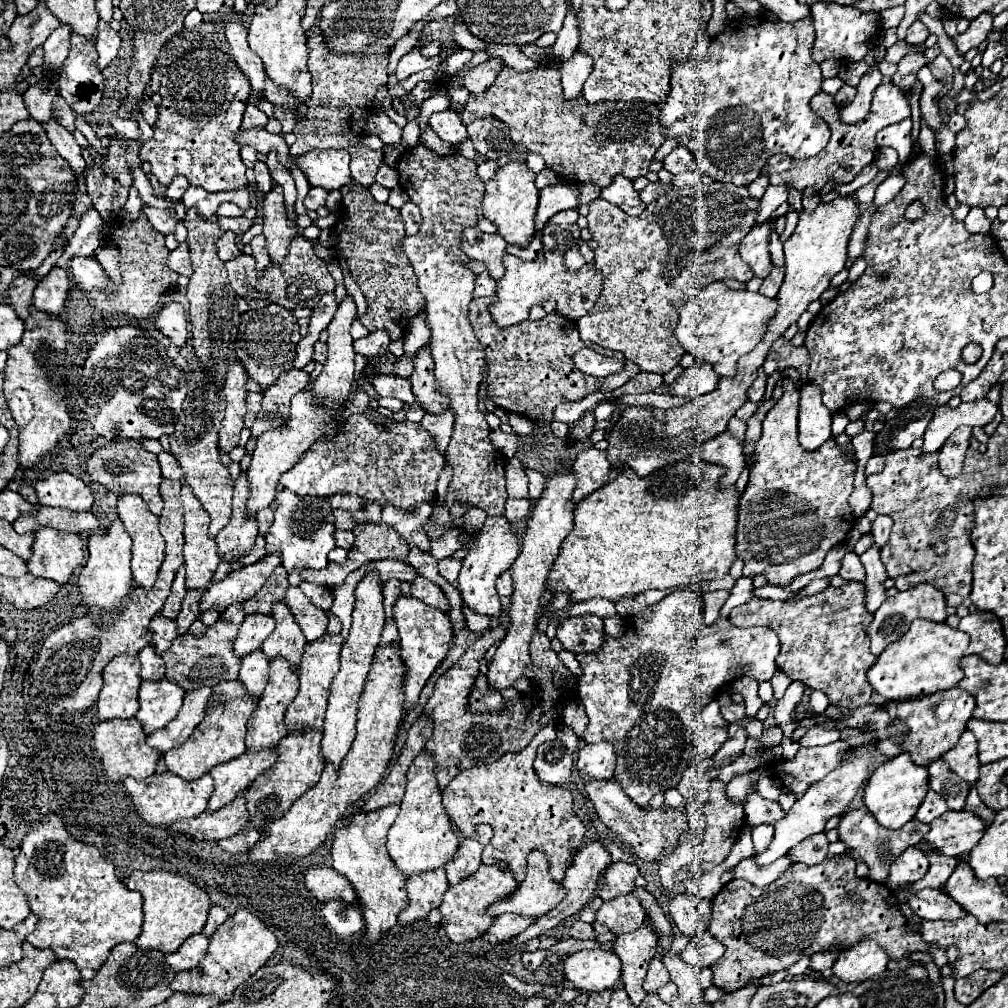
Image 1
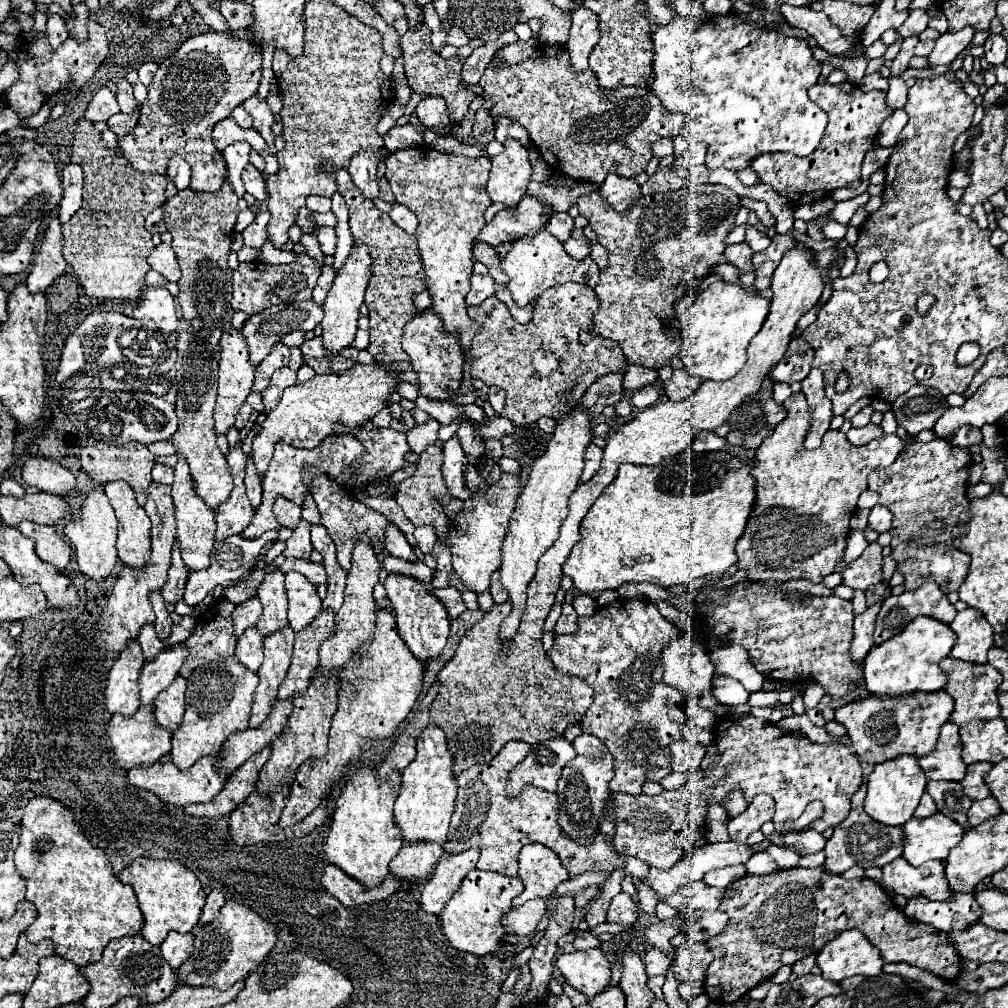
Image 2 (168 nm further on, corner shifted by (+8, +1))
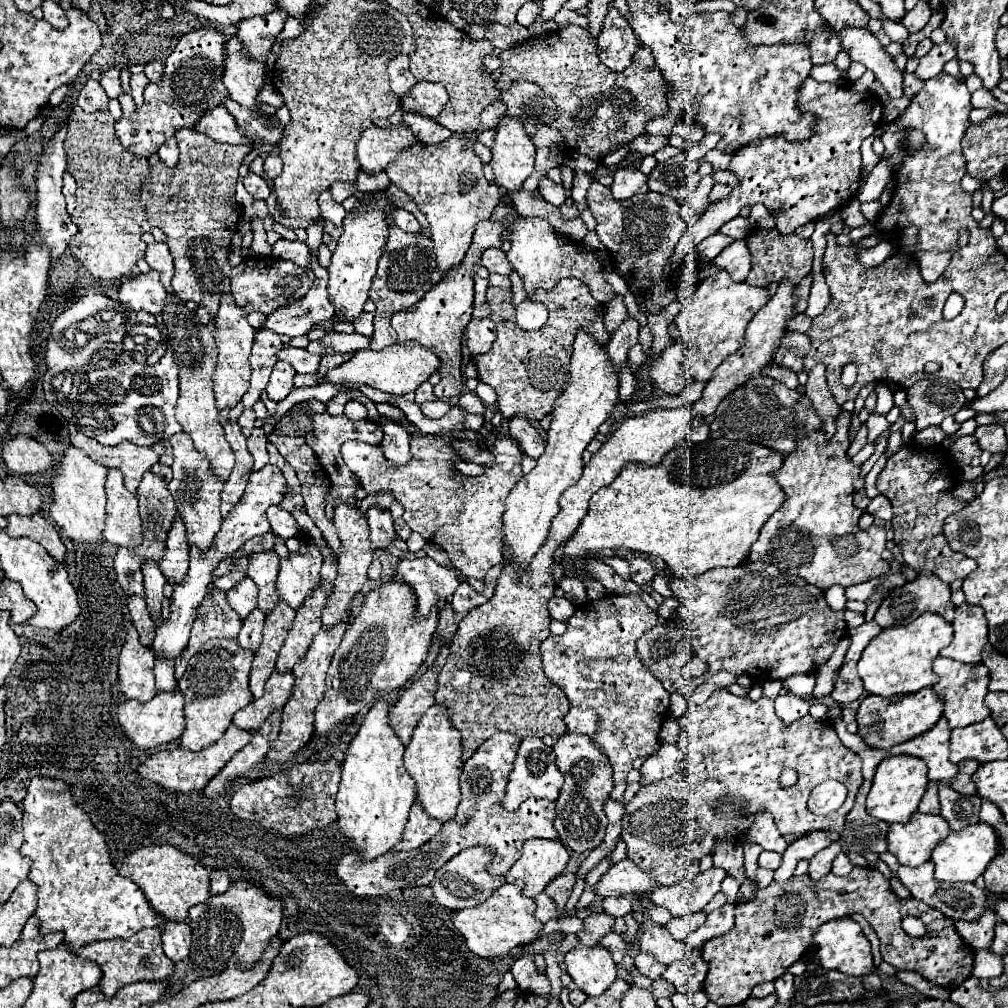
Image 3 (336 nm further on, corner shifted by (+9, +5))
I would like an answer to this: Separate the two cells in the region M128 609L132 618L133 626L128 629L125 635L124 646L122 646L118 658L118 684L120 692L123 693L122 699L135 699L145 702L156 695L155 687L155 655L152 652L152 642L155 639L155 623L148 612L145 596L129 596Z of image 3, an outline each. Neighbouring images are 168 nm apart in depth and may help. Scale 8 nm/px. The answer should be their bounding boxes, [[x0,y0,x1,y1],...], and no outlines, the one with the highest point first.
[[128,596,155,647],[117,626,156,702]]

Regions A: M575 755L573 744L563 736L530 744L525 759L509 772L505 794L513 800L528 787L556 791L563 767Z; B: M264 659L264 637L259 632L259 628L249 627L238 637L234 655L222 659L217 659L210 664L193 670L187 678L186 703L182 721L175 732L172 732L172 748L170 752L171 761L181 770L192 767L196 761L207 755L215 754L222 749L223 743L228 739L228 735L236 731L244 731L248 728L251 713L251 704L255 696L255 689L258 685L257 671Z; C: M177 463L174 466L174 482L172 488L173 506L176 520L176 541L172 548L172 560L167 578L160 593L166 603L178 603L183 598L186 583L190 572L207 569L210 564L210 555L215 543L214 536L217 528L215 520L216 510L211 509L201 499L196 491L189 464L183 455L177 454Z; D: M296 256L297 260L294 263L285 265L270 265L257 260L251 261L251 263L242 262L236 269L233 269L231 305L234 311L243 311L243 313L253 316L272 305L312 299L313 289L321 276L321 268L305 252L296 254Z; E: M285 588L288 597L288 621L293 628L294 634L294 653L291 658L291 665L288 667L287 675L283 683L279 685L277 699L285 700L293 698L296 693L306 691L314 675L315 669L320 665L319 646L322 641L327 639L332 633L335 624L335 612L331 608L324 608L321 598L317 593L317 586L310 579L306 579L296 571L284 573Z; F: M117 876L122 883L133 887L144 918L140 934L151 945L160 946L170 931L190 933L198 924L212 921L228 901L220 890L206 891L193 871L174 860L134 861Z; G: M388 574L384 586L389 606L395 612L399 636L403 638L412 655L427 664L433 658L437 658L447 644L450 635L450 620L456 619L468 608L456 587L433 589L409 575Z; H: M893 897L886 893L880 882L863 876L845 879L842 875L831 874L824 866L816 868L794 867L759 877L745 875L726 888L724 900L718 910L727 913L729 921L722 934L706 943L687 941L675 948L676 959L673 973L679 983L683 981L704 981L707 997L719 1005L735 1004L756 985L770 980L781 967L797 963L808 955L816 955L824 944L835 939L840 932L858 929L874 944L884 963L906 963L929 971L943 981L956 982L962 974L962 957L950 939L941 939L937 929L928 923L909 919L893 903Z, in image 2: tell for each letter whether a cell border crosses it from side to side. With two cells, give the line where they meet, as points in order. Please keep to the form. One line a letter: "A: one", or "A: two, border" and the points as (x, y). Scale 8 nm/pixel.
A: one
B: two, border (234, 653), (240, 662), (256, 672)
C: two, border (176, 539), (182, 560), (190, 571)
D: one
E: two, border (322, 606), (314, 618), (295, 633)
F: two, border (207, 891), (198, 920), (199, 923)
G: two, border (432, 588), (431, 591), (442, 602), (450, 619)
H: two, border (707, 944), (713, 958), (706, 969), (704, 980)

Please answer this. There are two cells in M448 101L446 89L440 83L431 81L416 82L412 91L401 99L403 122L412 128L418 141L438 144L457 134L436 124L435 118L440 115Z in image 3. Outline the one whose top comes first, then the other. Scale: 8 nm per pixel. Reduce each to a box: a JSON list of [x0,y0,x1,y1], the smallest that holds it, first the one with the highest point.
[[401,81,449,119],[403,110,457,144]]

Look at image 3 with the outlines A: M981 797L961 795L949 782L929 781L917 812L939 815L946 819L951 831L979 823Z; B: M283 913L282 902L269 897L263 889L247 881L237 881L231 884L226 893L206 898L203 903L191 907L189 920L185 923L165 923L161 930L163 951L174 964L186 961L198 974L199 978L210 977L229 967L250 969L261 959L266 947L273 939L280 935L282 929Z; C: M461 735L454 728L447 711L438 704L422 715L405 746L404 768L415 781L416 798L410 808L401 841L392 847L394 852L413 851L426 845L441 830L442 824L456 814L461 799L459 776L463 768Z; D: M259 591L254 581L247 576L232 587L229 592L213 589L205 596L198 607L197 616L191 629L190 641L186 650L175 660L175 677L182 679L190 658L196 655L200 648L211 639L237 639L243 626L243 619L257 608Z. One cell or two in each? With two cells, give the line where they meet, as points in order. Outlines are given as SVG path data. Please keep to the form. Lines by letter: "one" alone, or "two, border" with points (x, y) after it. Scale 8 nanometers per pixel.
A: two, border (938, 782), (937, 797), (940, 813)
B: two, border (188, 921), (191, 943), (186, 960)
C: two, border (415, 802), (429, 816), (435, 818), (441, 824)
D: two, border (226, 592), (227, 603), (242, 620)

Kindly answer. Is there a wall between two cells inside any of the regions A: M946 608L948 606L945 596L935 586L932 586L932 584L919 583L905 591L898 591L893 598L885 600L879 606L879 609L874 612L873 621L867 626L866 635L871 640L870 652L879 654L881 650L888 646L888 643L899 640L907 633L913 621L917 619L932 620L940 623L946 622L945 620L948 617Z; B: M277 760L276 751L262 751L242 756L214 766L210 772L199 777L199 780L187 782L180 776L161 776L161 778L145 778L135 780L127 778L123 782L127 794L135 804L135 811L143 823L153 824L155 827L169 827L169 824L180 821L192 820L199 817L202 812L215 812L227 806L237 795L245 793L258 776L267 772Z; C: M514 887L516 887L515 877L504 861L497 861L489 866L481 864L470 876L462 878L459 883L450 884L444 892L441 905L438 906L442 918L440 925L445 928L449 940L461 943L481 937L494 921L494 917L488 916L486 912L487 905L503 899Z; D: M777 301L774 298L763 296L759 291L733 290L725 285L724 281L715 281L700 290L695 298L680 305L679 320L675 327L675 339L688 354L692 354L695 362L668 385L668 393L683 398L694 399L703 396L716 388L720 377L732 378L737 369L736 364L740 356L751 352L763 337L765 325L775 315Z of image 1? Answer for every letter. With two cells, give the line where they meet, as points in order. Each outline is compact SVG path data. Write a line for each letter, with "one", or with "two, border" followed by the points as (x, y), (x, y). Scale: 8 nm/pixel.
A: one
B: two, border (208, 772), (212, 779), (213, 788), (206, 802), (206, 810)
C: one
D: two, border (695, 360), (706, 361), (719, 377)

